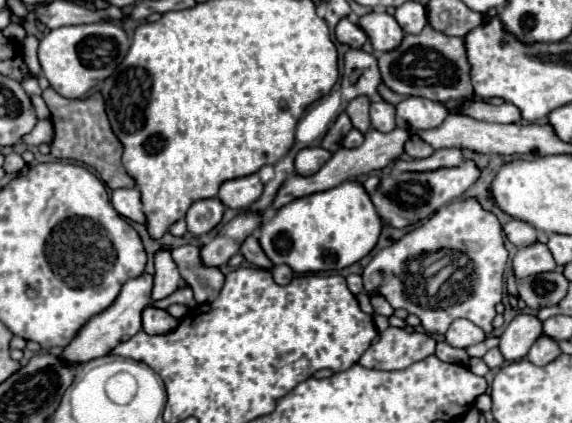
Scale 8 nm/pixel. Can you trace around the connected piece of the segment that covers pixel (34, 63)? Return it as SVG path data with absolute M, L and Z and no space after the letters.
M28 35L28 37L22 41L22 57L24 57L24 61L28 63L28 67L30 67L30 71L34 73L34 77L40 75L40 63L38 63L38 55L36 55L38 43L40 43L40 41L38 41L34 35Z

